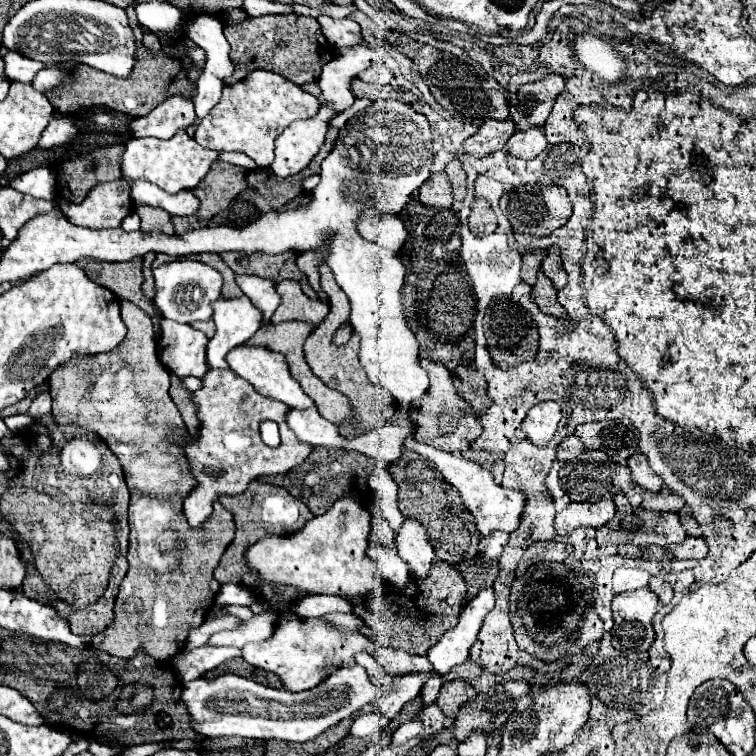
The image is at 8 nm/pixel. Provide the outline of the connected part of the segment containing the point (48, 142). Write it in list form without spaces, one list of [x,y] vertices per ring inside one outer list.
[[[54,116],[48,124],[48,128],[44,130],[42,138],[40,138],[40,144],[38,148],[54,148],[54,146],[62,146],[70,140],[74,140],[78,134],[78,126],[76,126],[76,120],[72,116]]]

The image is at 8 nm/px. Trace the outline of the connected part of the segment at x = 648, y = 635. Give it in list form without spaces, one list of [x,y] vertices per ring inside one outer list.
[[[638,588],[614,596],[614,638],[624,648],[632,648],[638,652],[648,650],[656,638],[652,628],[656,608],[658,596],[650,588]]]

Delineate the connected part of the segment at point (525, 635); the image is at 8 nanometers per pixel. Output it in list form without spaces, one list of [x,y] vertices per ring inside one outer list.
[[[564,562],[532,564],[524,576],[512,582],[510,622],[520,648],[540,660],[562,658],[574,640],[580,638],[584,616],[592,612],[594,598],[600,594],[596,576],[590,570],[570,568]]]

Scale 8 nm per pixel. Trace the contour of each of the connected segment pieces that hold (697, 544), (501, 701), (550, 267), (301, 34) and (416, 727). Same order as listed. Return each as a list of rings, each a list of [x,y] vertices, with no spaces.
[[[686,538],[682,544],[672,544],[668,550],[678,560],[702,560],[708,554],[708,544],[704,538]]]
[[[510,680],[496,684],[496,688],[490,688],[484,694],[476,694],[456,712],[452,724],[454,740],[464,742],[474,730],[492,732],[494,728],[500,728],[514,712],[518,698],[528,692],[530,684],[526,680]]]
[[[550,246],[550,248],[548,248],[548,254],[546,254],[546,258],[542,260],[542,272],[544,272],[548,278],[552,278],[554,286],[556,286],[558,290],[562,290],[562,288],[566,286],[568,274],[566,274],[566,270],[564,270],[564,266],[562,266],[560,248],[558,248],[558,246]]]
[[[280,14],[246,18],[233,26],[225,25],[223,33],[230,44],[230,58],[234,62],[234,74],[228,78],[228,84],[244,80],[254,70],[268,70],[302,86],[318,80],[320,68],[336,56],[336,48],[332,44],[328,46],[328,40],[320,32],[320,24],[310,16]]]
[[[414,718],[414,720],[402,724],[402,726],[394,732],[394,736],[392,736],[392,744],[402,744],[402,742],[414,738],[414,736],[420,734],[420,732],[422,732],[422,728],[420,728],[420,718]]]

